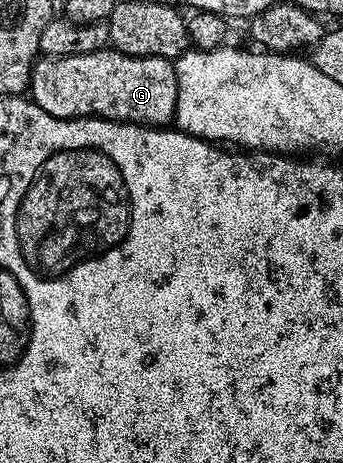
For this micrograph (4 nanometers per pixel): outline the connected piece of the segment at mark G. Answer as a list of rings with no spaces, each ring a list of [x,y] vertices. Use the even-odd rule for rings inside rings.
[[[112,47],[70,57],[42,56],[29,72],[28,96],[52,117],[102,117],[108,121],[129,121],[132,125],[165,127],[174,120],[177,80],[173,61],[163,57],[132,57]]]

